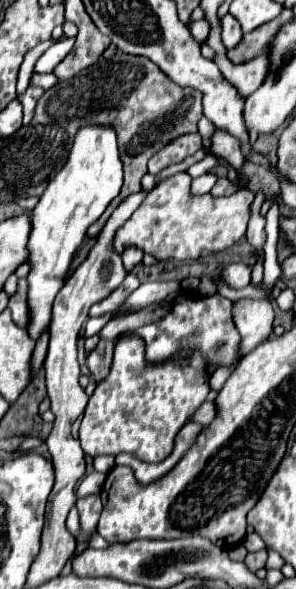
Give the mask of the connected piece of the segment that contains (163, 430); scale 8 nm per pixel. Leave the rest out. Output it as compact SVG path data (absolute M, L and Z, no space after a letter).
M140 336L116 338L114 360L108 376L96 384L80 424L84 454L130 452L142 462L162 462L174 448L176 434L196 414L210 392L208 362L200 350L168 362L148 362Z

